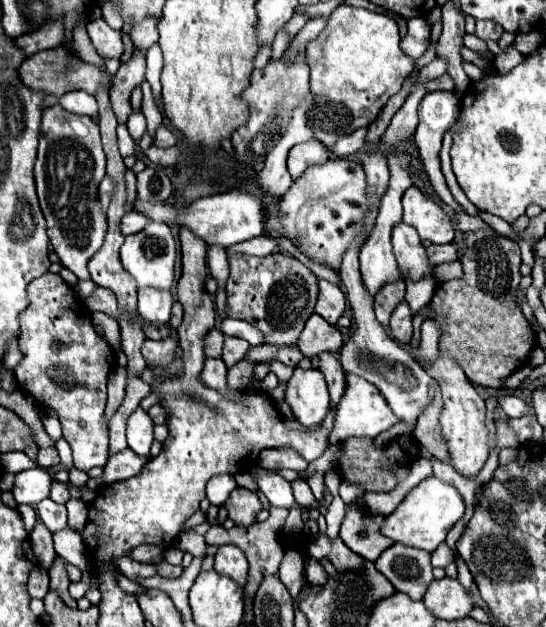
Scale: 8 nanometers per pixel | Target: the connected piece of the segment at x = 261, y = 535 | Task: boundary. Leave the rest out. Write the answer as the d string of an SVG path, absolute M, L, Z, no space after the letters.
M272 508L272 514L266 522L258 522L258 524L252 524L252 526L246 526L246 528L222 528L222 526L212 526L210 532L204 536L208 544L214 544L214 546L222 546L222 544L234 544L234 546L240 546L250 562L250 572L248 572L248 582L246 582L246 596L248 598L254 598L258 586L260 586L260 580L268 574L276 574L278 572L278 566L280 566L280 560L284 556L284 550L276 538L276 534L282 530L284 526L284 520L288 516L288 510L282 510L282 508Z

